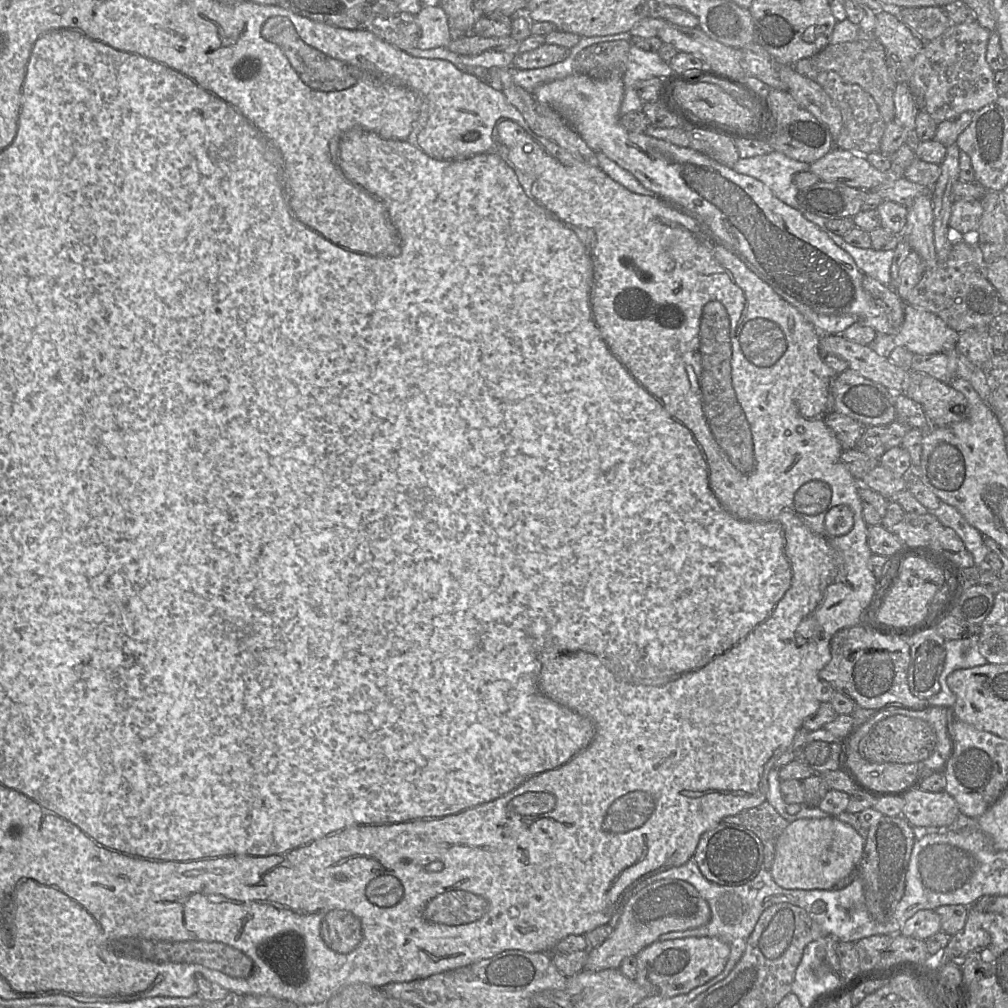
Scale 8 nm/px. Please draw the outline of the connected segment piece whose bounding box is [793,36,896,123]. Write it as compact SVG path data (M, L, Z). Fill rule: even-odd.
M874 36L829 44L817 54L797 61L793 67L800 75L811 80L814 80L819 73L824 71L836 72L845 82L859 85L873 97L886 123L895 119L894 92L896 81L889 72L885 49Z

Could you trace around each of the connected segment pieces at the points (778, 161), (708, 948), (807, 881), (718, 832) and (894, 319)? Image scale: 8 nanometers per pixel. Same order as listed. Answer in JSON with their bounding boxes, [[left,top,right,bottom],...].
[[732,151,810,209],[635,937,730,997],[771,816,866,890],[693,822,764,886],[862,275,905,335]]

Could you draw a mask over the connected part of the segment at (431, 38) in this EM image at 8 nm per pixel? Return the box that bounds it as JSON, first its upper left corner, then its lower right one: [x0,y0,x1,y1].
[416,5,453,50]

